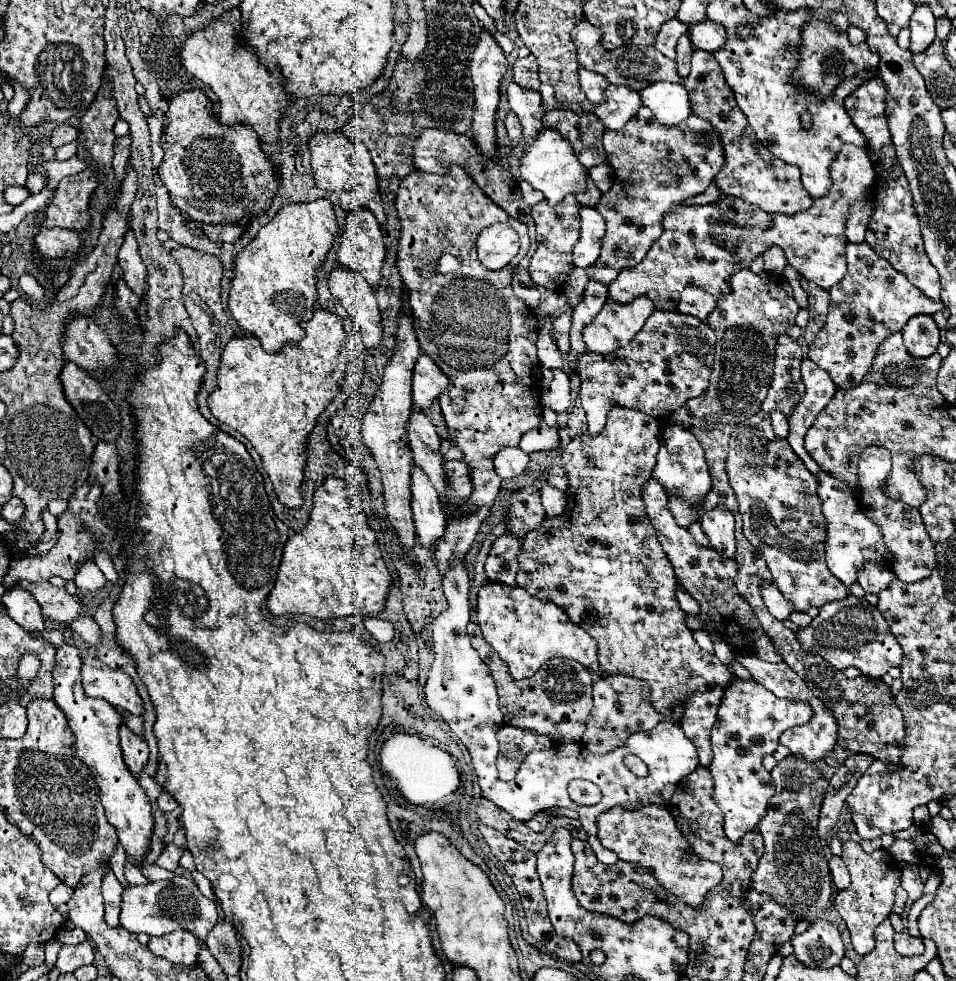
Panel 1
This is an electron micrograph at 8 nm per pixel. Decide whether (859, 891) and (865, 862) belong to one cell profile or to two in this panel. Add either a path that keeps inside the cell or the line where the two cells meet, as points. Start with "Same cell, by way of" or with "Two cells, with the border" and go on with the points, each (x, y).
Same cell, by way of (859, 874)

